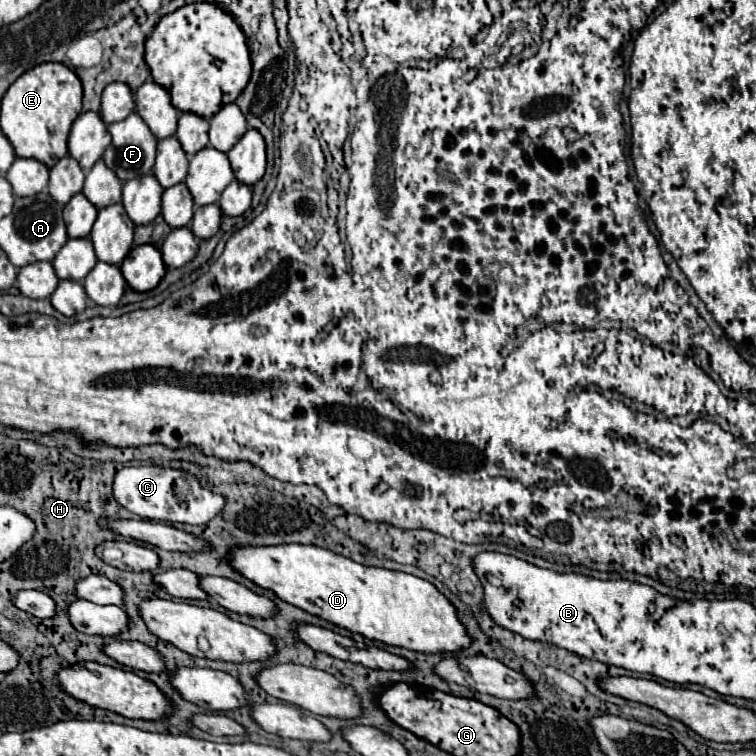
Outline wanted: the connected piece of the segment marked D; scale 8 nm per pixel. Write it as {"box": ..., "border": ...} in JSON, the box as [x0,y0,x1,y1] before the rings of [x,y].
{"box":[230,545,472,653],"border":[[[274,545],[234,549],[230,565],[256,585],[274,591],[282,601],[288,601],[312,615],[318,615],[334,625],[340,625],[352,633],[360,633],[384,645],[404,647],[418,653],[456,653],[468,649],[472,643],[472,637],[460,623],[458,611],[450,603],[450,599],[444,593],[440,593],[434,583],[402,571],[360,565],[352,559],[346,559],[338,553],[332,553],[316,545]]]}

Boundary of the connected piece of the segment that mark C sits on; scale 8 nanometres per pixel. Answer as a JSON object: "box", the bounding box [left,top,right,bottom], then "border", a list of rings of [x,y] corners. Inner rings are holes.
{"box":[114,465,226,525],"border":[[[140,465],[124,467],[114,477],[114,497],[128,511],[150,521],[170,521],[170,523],[188,523],[204,525],[216,517],[224,505],[226,497],[202,487],[198,477],[182,469],[160,467],[160,465]]]}

